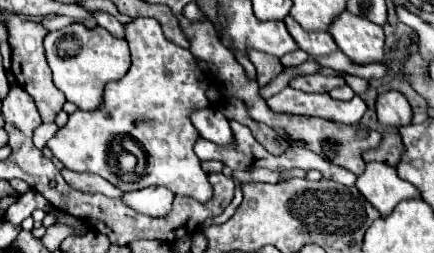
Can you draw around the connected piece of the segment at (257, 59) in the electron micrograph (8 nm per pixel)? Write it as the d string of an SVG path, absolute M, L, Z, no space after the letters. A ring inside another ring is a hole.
M247 48L247 56L249 56L249 60L253 62L253 66L255 66L257 74L259 74L257 82L261 86L265 86L271 78L275 78L277 74L283 72L283 66L281 66L281 62L279 62L277 56L271 56L271 54L253 50L253 48Z

